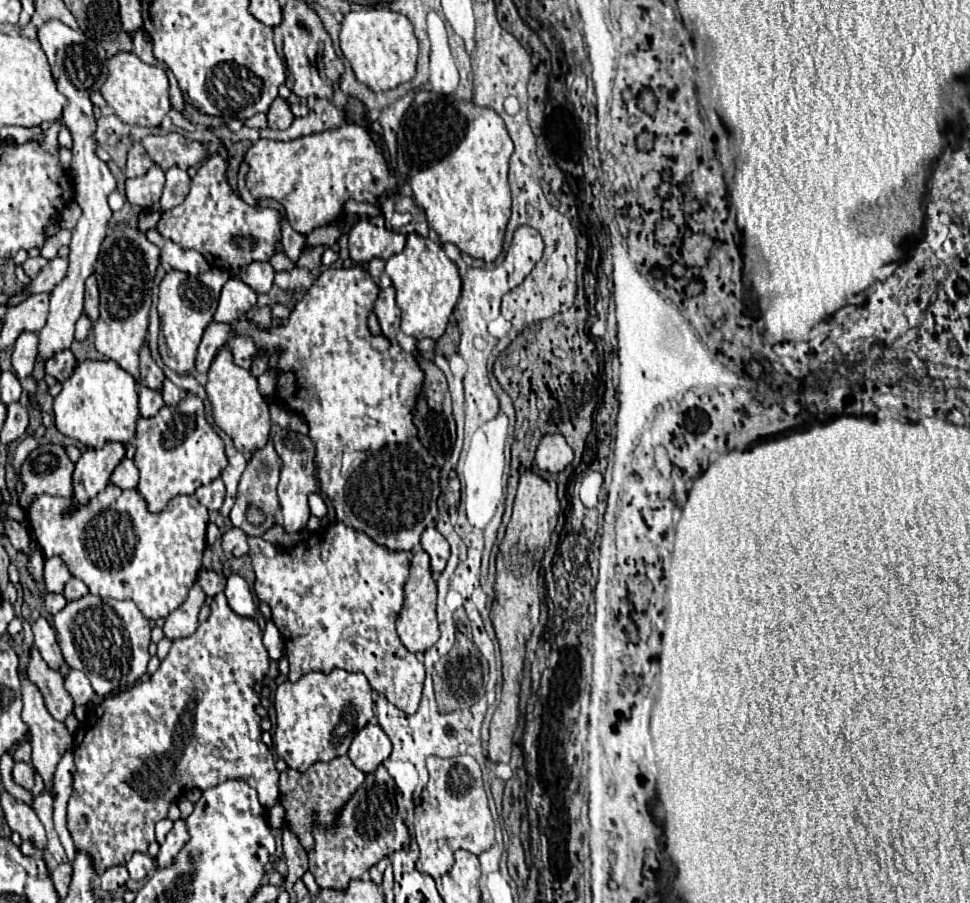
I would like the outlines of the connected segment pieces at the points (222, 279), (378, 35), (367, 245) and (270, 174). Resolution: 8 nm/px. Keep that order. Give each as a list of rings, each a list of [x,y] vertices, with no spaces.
[[[210,269],[202,277],[194,277],[182,271],[168,271],[160,281],[158,295],[158,313],[160,313],[160,355],[164,363],[176,373],[188,373],[194,367],[196,349],[204,335],[204,329],[210,325],[214,311],[218,307],[220,291],[224,283],[230,279],[230,271],[226,269]]]
[[[370,7],[344,15],[340,47],[358,81],[366,83],[376,93],[394,89],[416,75],[418,39],[412,31],[412,23],[406,19],[406,15],[398,15],[388,7]]]
[[[360,221],[350,231],[350,257],[356,263],[370,261],[374,257],[388,259],[402,253],[406,245],[406,235],[386,229],[384,225],[374,225],[370,221]]]
[[[348,123],[342,129],[300,137],[300,139],[294,139],[294,141],[288,141],[288,143],[272,141],[272,139],[260,139],[258,143],[254,143],[248,149],[246,163],[250,167],[248,175],[246,175],[246,185],[252,193],[252,197],[256,201],[260,201],[260,199],[278,201],[286,209],[292,229],[302,233],[302,235],[308,235],[312,229],[328,225],[330,221],[334,221],[340,215],[342,205],[348,199],[376,203],[382,193],[396,187],[396,179],[390,175],[384,155],[376,149],[368,131],[360,125],[356,125],[356,123]]]

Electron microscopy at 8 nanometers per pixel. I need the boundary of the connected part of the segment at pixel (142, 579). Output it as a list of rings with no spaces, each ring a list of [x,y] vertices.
[[[108,485],[94,499],[86,501],[82,507],[74,507],[72,499],[60,499],[50,495],[36,495],[26,509],[26,517],[32,529],[32,537],[36,547],[42,551],[46,559],[58,555],[68,571],[86,583],[92,595],[102,599],[132,599],[142,615],[150,621],[170,615],[170,611],[178,609],[196,583],[198,573],[202,569],[202,555],[206,549],[206,527],[208,527],[208,509],[198,503],[196,497],[178,495],[174,497],[164,511],[150,513],[146,501],[136,489],[120,489],[116,485]]]

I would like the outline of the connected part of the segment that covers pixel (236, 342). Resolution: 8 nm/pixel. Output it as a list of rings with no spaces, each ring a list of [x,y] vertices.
[[[234,337],[228,341],[228,347],[232,349],[232,357],[238,359],[238,365],[244,369],[250,369],[254,363],[254,357],[258,357],[262,351],[250,337]]]

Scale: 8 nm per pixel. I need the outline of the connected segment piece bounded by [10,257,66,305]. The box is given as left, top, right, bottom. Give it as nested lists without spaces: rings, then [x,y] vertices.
[[[54,257],[52,261],[48,261],[46,267],[42,267],[42,271],[38,273],[38,277],[32,279],[32,285],[26,287],[28,293],[14,295],[10,299],[10,305],[20,303],[22,299],[26,299],[32,293],[50,293],[64,277],[66,277],[66,257]]]

